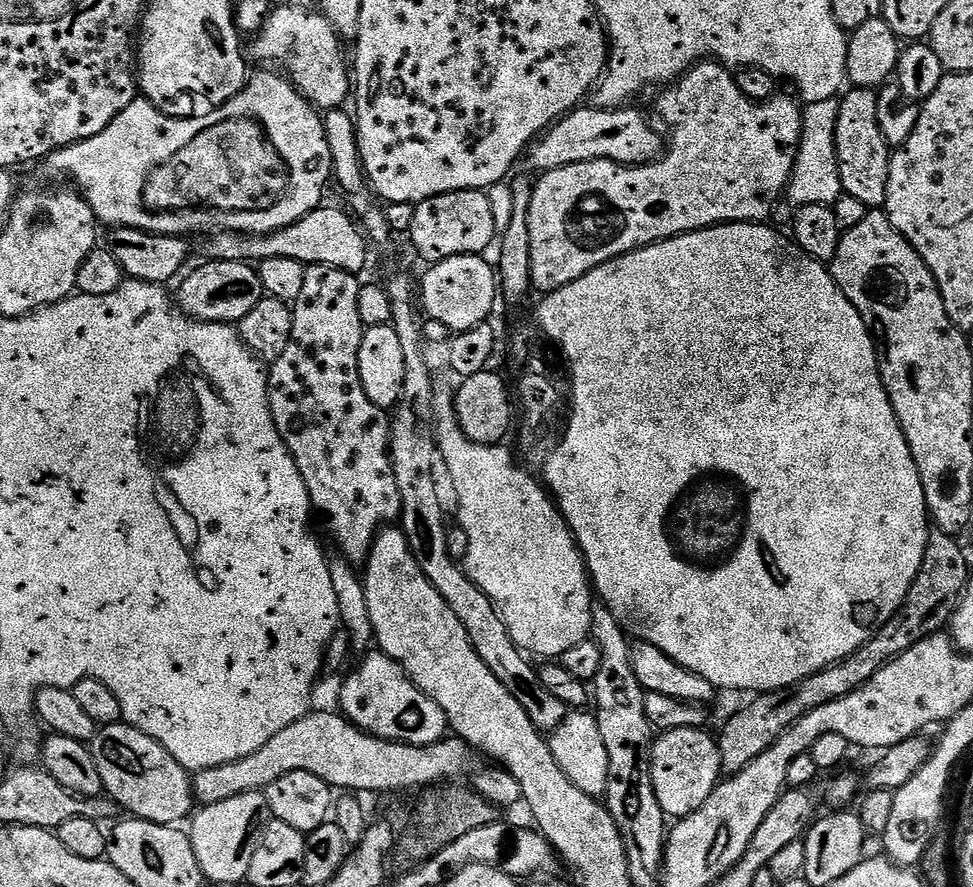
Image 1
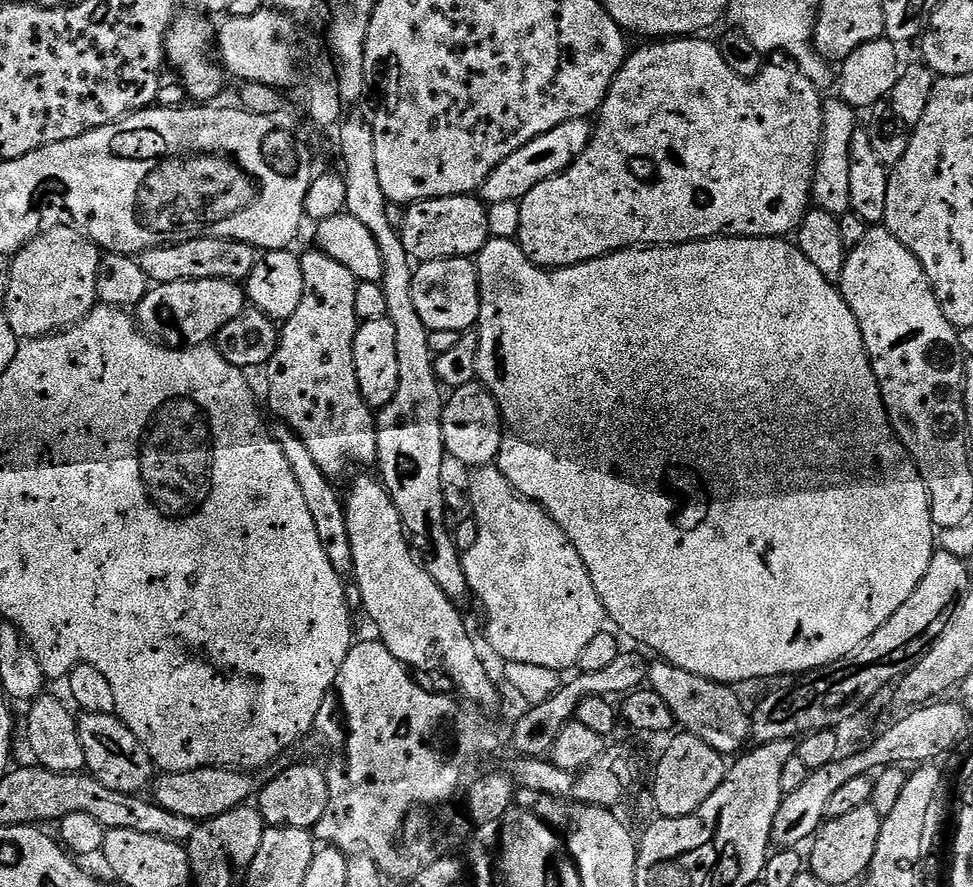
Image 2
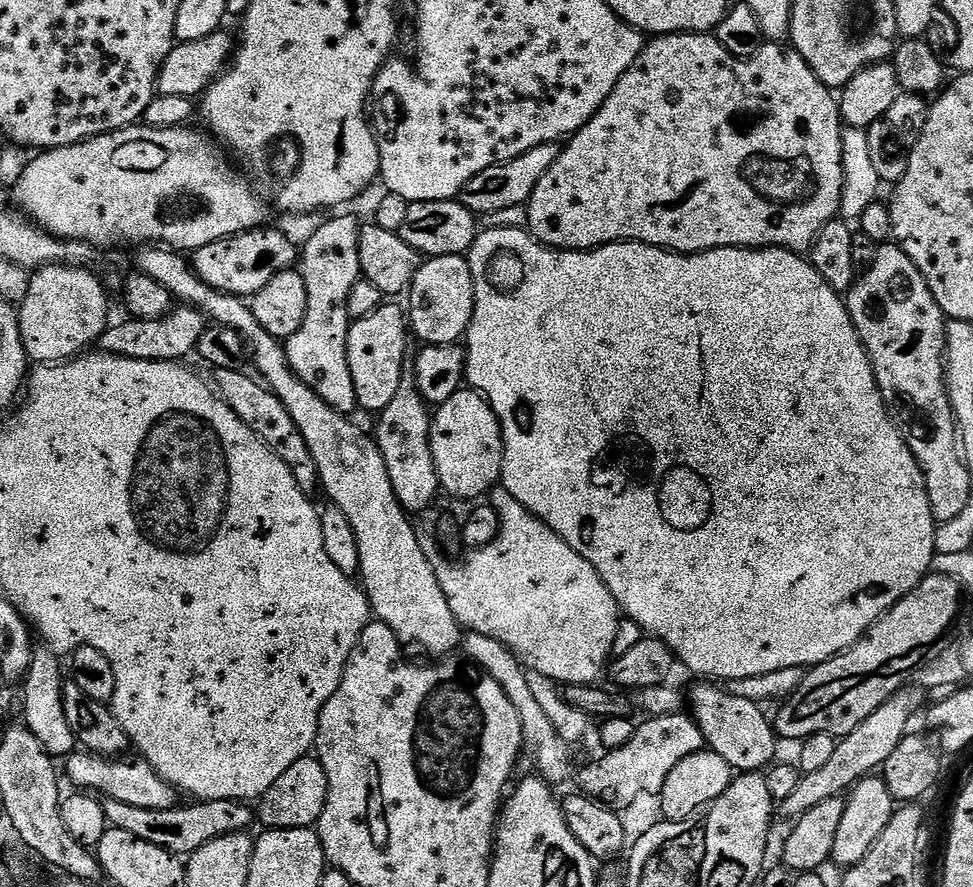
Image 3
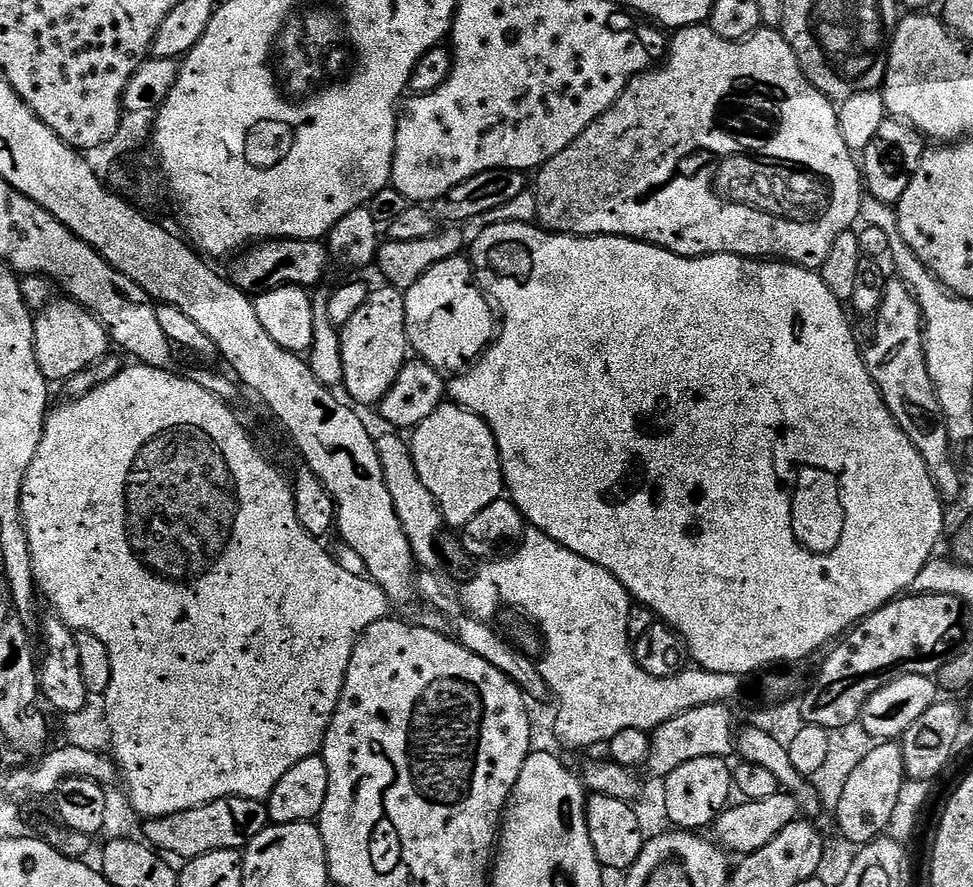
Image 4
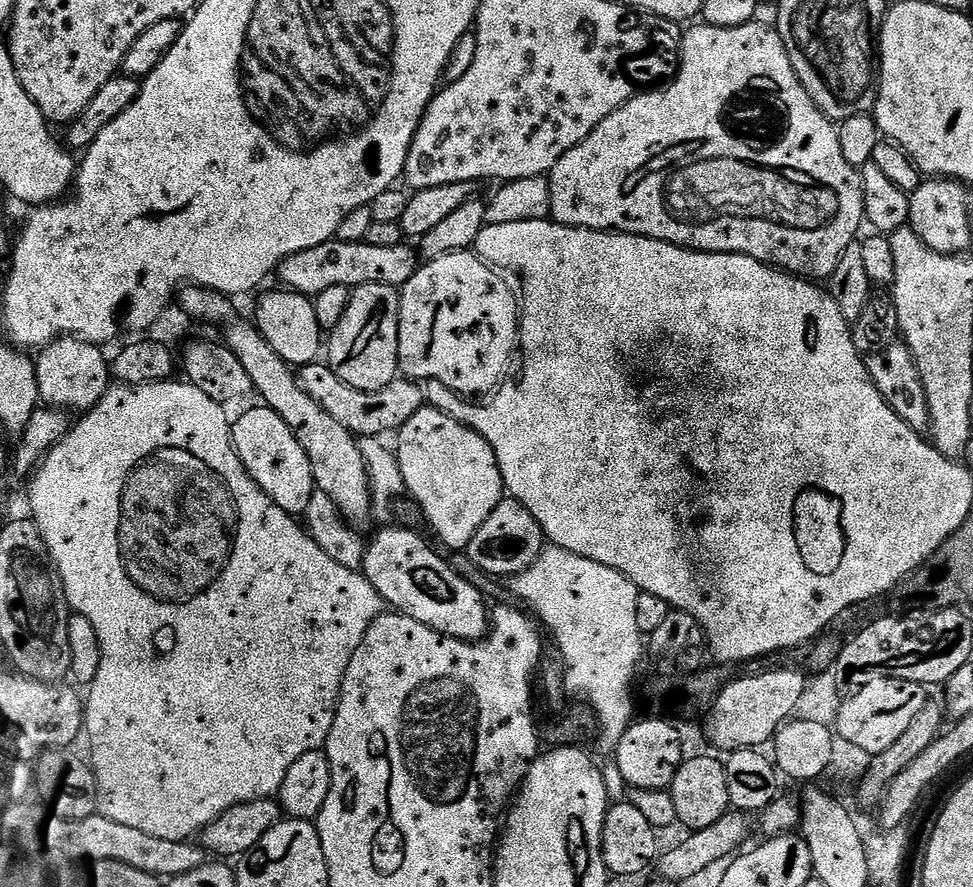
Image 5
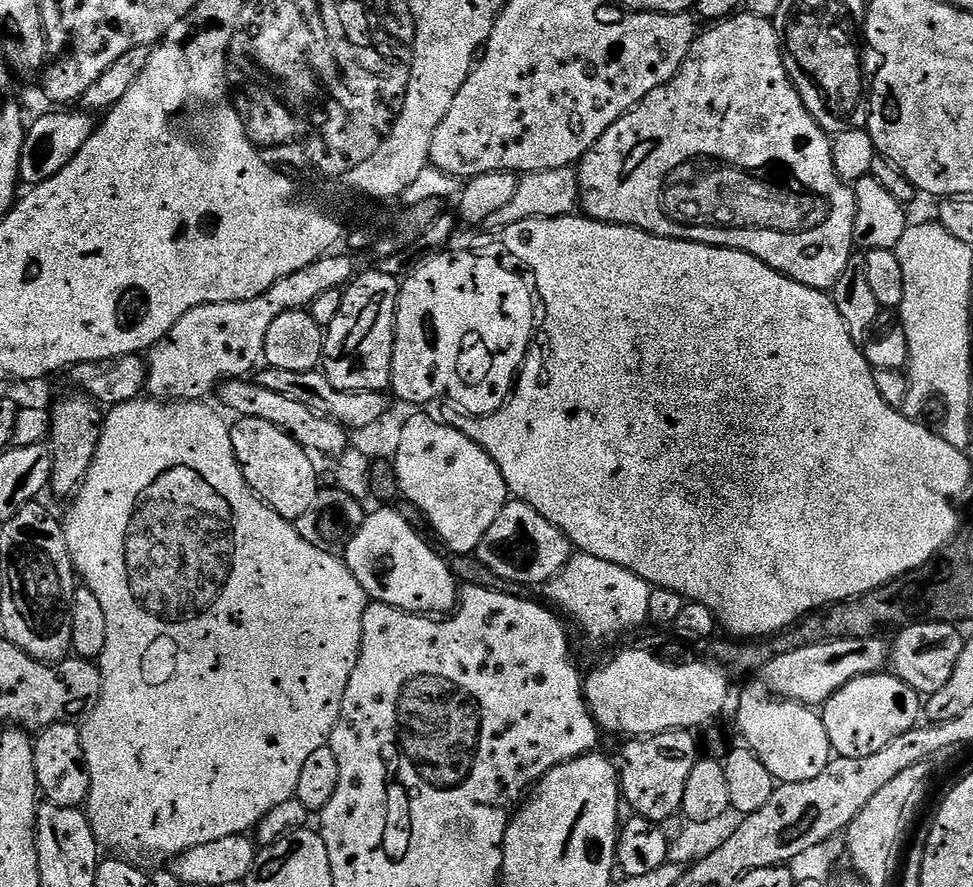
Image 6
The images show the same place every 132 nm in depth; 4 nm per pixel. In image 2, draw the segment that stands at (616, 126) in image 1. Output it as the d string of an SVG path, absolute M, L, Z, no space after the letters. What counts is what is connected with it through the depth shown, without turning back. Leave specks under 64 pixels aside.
M587 119L562 122L562 126L554 126L554 130L526 142L526 146L514 150L514 154L510 154L510 158L498 162L498 166L494 166L494 170L478 190L483 203L489 206L507 200L519 202L543 180L549 180L552 176L566 171L584 153L586 146L592 140L594 128L591 123L589 125L588 123Z

